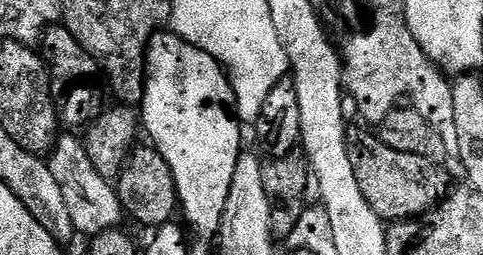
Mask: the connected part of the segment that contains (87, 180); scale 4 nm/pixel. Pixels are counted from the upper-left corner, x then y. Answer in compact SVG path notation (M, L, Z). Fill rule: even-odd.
M63 133L57 139L48 161L52 168L52 176L56 176L56 184L60 184L60 192L64 195L64 202L68 204L68 214L72 216L75 231L79 235L93 236L105 230L121 227L123 225L122 218L124 219L122 201L119 200L117 189L112 185L111 179L100 176L100 172L96 172L96 168L92 168L92 160L88 160L86 143L81 137L73 138L72 135L65 134Z

